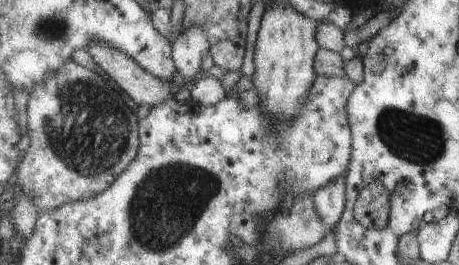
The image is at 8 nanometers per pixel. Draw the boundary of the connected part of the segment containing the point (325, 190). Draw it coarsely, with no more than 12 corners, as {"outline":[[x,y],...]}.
{"outline":[[348,175],[316,192],[317,210],[338,225],[348,205]]}

